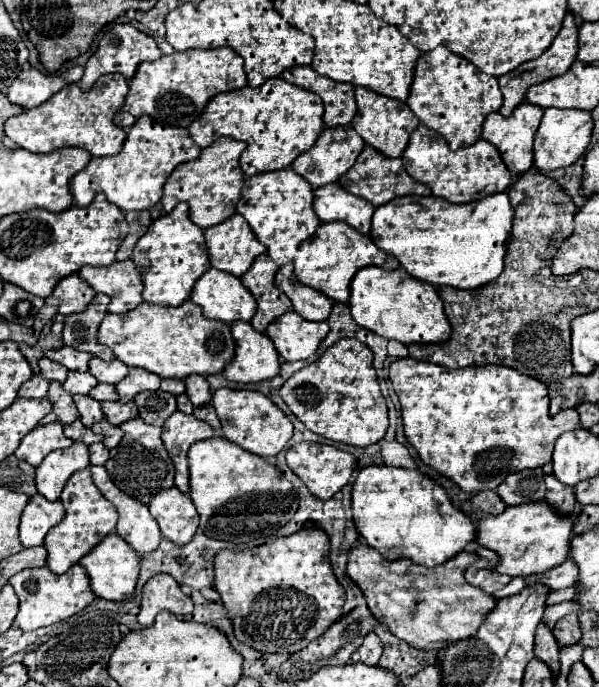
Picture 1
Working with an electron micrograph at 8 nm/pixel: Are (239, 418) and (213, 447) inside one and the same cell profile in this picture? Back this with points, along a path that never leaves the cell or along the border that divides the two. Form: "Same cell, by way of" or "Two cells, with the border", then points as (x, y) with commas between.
Two cells, with the border (220, 434), (220, 436), (227, 438), (230, 442), (240, 446), (240, 448), (272, 461)

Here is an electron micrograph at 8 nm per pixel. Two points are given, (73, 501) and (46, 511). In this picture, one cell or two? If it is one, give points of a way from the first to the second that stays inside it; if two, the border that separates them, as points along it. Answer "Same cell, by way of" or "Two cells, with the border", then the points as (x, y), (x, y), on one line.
Two cells, with the border (43, 545), (46, 534), (49, 534), (49, 531), (54, 526), (57, 526), (64, 519), (65, 508), (60, 499)

